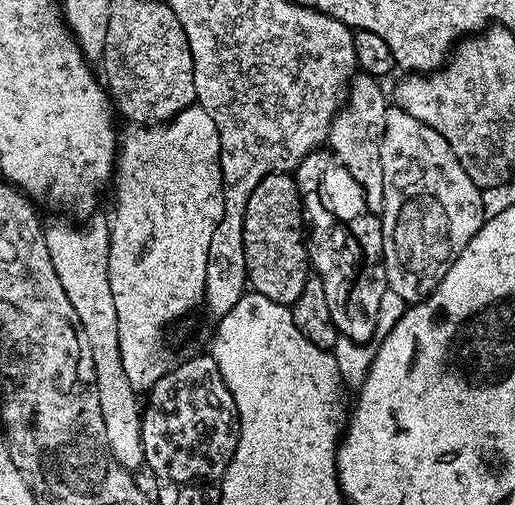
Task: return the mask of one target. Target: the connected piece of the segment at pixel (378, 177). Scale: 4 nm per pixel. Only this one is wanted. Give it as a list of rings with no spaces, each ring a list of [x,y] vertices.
[[[358,72],[350,82],[347,104],[352,112],[347,112],[344,122],[338,119],[331,124],[328,144],[336,160],[357,180],[364,189],[367,204],[377,207],[383,201],[384,173],[381,171],[381,139],[385,131],[385,115],[388,106],[383,96],[378,95],[378,80],[366,72]]]

